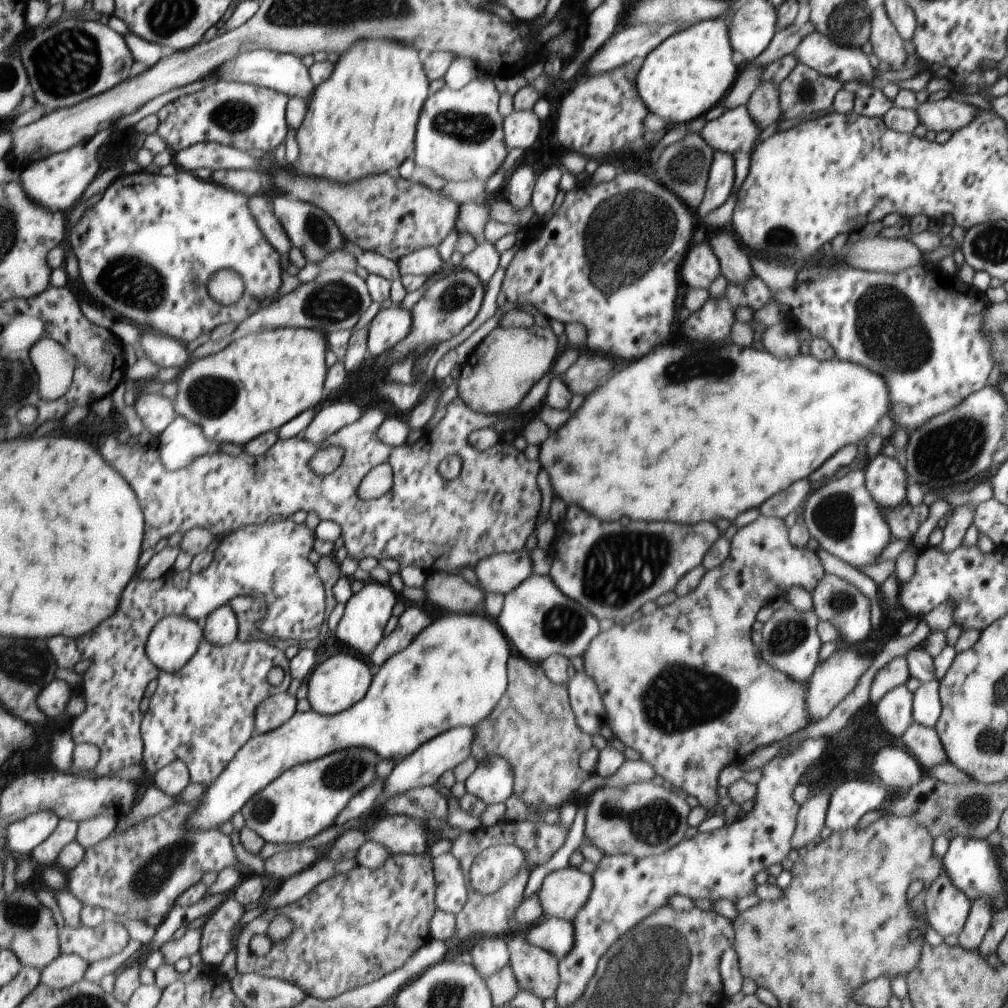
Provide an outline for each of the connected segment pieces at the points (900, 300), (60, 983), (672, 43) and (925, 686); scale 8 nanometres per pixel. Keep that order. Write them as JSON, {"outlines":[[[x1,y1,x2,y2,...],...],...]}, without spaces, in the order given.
{"outlines":[[[926,261,895,274,837,267,815,281,793,283,793,288,789,286,779,291,772,291,757,276,751,276,751,280,743,286,727,282,721,298,707,296,699,309,689,312,687,318,679,323,681,335,693,342,721,342,729,338,731,326,736,320,733,310,737,306,756,312,770,301,778,305,785,319,793,326,807,328,811,338,826,340,841,360,857,360,857,364,869,364,869,368,877,368,881,376,889,376,889,380,893,380,893,396,897,396,897,404,889,406,893,412,889,412,888,417,896,428,901,427,906,432,956,407,972,392,980,391,993,368,993,356,989,354,991,342,985,338,981,324,985,318,983,312,989,304,985,293,962,283,957,275,948,274,941,267]],[[76,954,60,955,43,969,42,982,49,988,65,988,81,982,88,962]],[[715,18,677,31,650,50,635,76,635,88,641,100,649,104,649,112,657,114,668,126,677,126,715,106,732,88,733,78,735,66,727,44,727,28,723,18]],[[938,680,920,683,912,693,912,721,925,728,934,728,939,714]]]}

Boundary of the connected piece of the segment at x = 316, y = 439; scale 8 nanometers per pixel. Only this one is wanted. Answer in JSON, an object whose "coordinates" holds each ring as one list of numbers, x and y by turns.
{"coordinates":[[327,402,325,407,319,407,317,416,307,426,303,436,317,446,324,446,325,440,355,422,360,414,361,409,353,402]]}

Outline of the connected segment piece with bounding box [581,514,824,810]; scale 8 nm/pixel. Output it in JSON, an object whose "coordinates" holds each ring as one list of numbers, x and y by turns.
{"coordinates":[[759,514,755,520,736,530,730,540,729,556,726,556,719,566,706,570,699,580,699,584,695,586,695,590,691,590,685,596,677,597,669,606,656,608,653,614,641,615,638,620,614,623,609,629,601,631,593,638,587,651,581,656,582,672,590,676,597,686,597,692,601,698,601,704,603,704,602,717,612,736,619,739,626,747,637,751,640,759,647,762,652,770,663,778,663,781,669,781,673,790,695,797,699,806,706,810,720,806,716,805,719,799,717,792,721,792,721,772,725,772,725,768,729,768,730,765,741,765,741,762,756,749,775,743,782,738,789,738,814,723,809,720,809,712,805,712,805,690,807,690,809,682,799,684,799,682,791,680,787,674,771,668,761,658,761,648,759,648,761,644,757,644,757,640,753,640,753,632,751,632,751,624,756,620,757,611,761,606,765,606,779,594,784,596,790,586,799,586,803,590,811,592,824,574,816,551,809,550,807,547,791,546,787,540,787,532,783,519]]}

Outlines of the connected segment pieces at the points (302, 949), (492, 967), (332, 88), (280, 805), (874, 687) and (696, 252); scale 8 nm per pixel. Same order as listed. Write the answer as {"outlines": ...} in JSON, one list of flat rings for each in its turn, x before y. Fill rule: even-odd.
{"outlines":[[[389,854,387,860,369,870,355,866,347,874,338,874,315,886,305,898,281,908,269,908,256,919,243,926,236,945,236,973,257,973,277,977,300,986,310,998,323,1001,335,999,343,993,375,982,403,966,421,946,430,941,429,921,435,912,436,881,432,860,428,854],[279,914,293,920,295,930,285,942,274,942,271,950,262,957,251,950,253,936,267,935,269,924]],[[483,937,469,949,469,953,471,964,485,980,503,966,508,966,509,951,505,938]],[[387,38,357,44,357,48,351,48,341,56,341,60,337,60,331,78,315,88,308,103,307,118,296,132,300,155,293,163,294,168,301,176,317,176,341,184,397,168,413,152,415,122,419,122,417,114,423,110,421,104,425,96,427,80,417,52,411,46]],[[347,748,323,758,297,765,281,774,280,778,263,788,249,800,242,813,247,827,266,842,301,844,331,828,349,800,376,778,375,764,380,758,367,748]],[[897,656,887,662,875,672,869,686,868,698,876,702,884,698,889,691,899,685,903,685,911,676,908,672,908,663,905,656]],[[705,240,686,252,681,262,681,276,686,286,705,289,719,276,719,262]]]}

